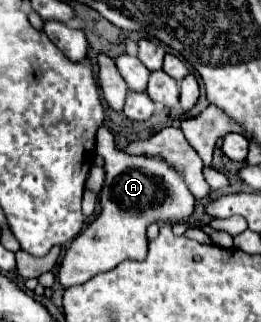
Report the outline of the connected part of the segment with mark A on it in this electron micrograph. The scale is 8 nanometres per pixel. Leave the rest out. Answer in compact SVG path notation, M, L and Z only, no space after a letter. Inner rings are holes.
M100 127L96 133L96 153L106 161L106 183L100 191L102 213L90 221L66 249L58 269L58 281L64 289L82 285L126 259L142 261L148 251L148 223L184 223L194 211L194 195L188 191L182 177L162 159L116 151L112 145L112 133L106 127Z

